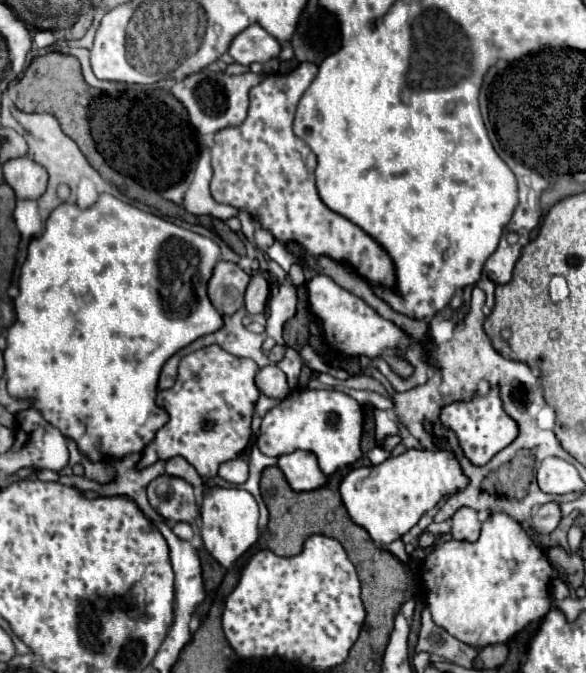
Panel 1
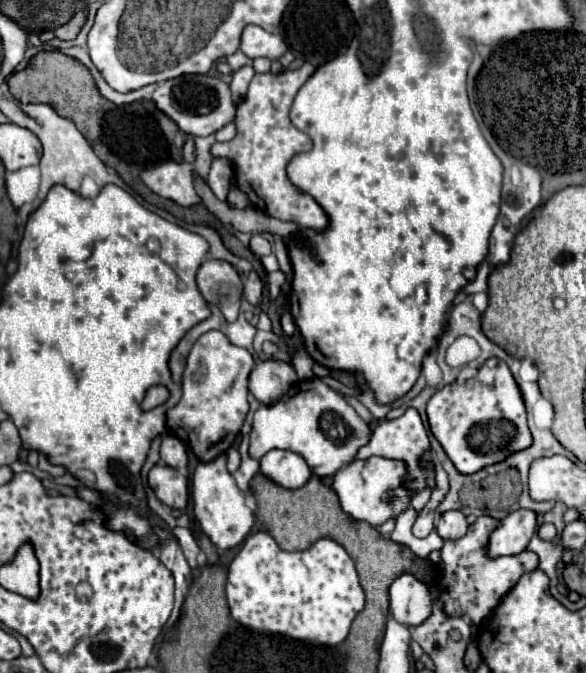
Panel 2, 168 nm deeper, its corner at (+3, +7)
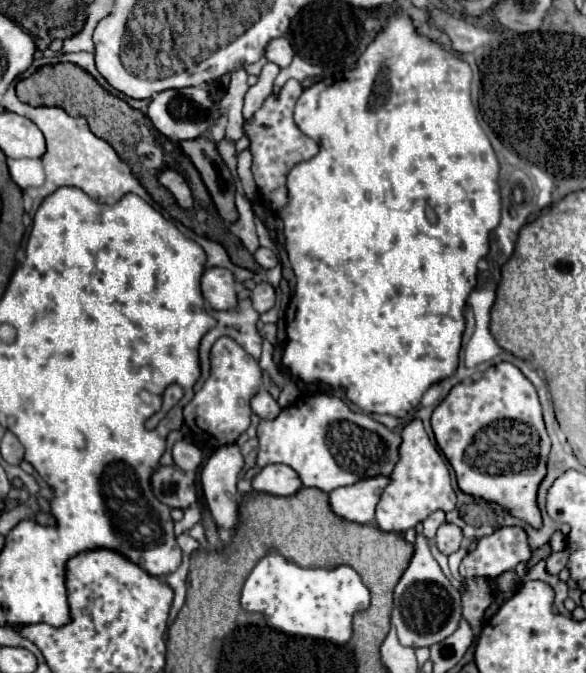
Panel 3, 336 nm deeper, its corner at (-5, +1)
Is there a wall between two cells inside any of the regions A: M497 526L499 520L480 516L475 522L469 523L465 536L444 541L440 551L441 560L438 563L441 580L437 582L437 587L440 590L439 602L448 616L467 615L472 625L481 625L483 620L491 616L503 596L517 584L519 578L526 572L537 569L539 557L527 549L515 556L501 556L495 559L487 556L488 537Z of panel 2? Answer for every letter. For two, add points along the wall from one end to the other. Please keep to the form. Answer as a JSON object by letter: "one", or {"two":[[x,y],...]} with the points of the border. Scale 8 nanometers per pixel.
{"A":"one"}

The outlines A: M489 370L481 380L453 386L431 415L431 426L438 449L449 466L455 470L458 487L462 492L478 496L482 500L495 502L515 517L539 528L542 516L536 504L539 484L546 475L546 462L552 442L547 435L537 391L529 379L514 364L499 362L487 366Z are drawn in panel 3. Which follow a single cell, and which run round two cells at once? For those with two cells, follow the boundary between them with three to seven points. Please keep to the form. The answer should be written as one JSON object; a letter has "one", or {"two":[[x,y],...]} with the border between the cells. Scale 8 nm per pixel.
{"A":"one"}

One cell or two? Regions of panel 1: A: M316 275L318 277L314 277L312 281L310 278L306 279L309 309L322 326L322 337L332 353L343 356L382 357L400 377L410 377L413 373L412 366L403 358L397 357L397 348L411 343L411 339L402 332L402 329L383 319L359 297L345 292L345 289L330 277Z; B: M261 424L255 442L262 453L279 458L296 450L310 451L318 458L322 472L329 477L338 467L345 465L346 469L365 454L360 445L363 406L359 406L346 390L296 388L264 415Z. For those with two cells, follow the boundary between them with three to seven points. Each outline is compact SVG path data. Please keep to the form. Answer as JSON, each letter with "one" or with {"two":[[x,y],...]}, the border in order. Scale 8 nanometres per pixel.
{"A":"one","B":"one"}

